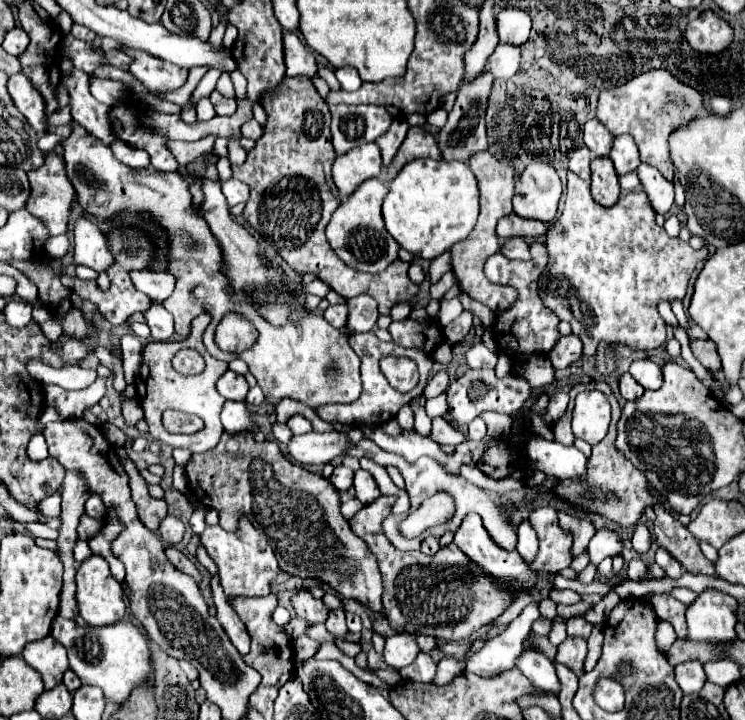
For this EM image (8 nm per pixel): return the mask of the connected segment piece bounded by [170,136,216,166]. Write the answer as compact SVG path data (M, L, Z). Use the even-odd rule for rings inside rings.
M214 136L196 140L196 142L182 142L182 140L170 140L170 152L174 154L174 158L178 160L180 166L188 166L190 162L198 160L202 154L212 152L214 146Z

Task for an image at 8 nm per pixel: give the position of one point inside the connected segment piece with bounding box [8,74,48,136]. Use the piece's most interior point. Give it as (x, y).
(28, 100)

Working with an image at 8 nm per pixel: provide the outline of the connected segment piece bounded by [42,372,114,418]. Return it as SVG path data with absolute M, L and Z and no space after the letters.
M111 372L111 375L110 375L109 377L107 377L107 378L105 378L105 377L98 377L98 378L95 380L95 382L92 383L88 388L83 389L83 390L78 390L78 391L62 390L62 388L58 388L58 386L44 386L44 388L42 388L42 392L44 392L44 402L46 402L46 404L48 404L48 406L54 406L54 408L56 408L56 410L58 410L58 414L60 414L60 416L62 416L62 418L82 418L82 414L84 414L84 410L86 410L86 408L92 408L92 406L94 406L95 404L97 404L97 403L100 401L100 399L105 395L105 393L106 393L106 381L107 381L108 378L113 378L113 377L114 377L114 373L113 373L113 372Z

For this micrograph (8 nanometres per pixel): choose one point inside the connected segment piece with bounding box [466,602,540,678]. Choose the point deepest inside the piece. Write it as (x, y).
(498, 654)

